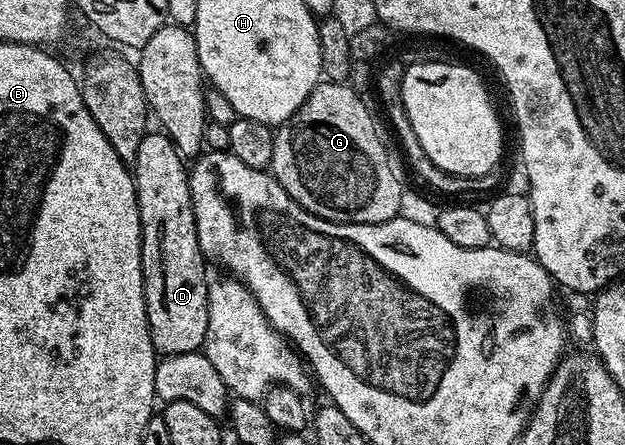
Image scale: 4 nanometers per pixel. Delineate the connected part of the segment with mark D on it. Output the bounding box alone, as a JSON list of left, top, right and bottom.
[133,134,209,356]

